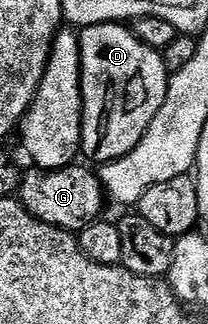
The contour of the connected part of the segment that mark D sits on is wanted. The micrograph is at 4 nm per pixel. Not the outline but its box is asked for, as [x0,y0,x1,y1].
[80,22,171,164]

